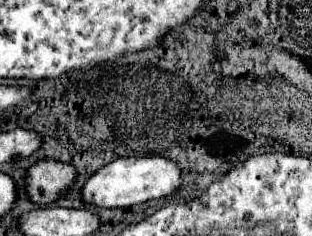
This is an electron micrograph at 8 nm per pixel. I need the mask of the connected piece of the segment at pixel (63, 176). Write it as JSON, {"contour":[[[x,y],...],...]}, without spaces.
{"contour":[[[38,161],[34,167],[28,169],[26,185],[30,201],[38,205],[50,205],[64,197],[64,193],[72,187],[78,171],[74,165],[60,163],[60,161]]]}

